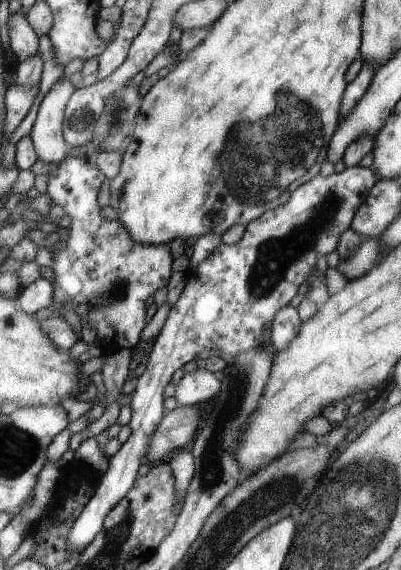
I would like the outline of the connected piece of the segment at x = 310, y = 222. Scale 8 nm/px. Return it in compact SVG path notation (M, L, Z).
M352 166L328 176L316 174L312 179L303 183L292 193L291 197L282 206L263 211L258 217L247 223L246 231L238 241L232 244L220 243L195 267L186 268L184 271L184 287L180 291L175 303L170 306L167 317L153 338L153 346L146 361L143 373L138 376L134 392L131 394L129 406L131 416L127 423L130 435L116 453L110 456L106 471L97 475L98 486L95 493L88 500L86 506L77 515L71 525L66 538L69 553L74 550L84 549L92 541L92 538L101 530L104 516L110 508L120 501L131 489L137 478L136 471L143 463L151 442L152 434L158 422L163 418L161 391L170 381L172 373L191 359L206 359L214 356L221 357L224 361L241 354L243 351L256 349L258 337L262 331L262 325L270 319L282 307L288 304L292 295L296 293L298 285L310 277L315 267L318 255L328 255L338 245L340 234L351 225L351 219L355 217L355 211L367 199L372 186L380 177L370 168Z

